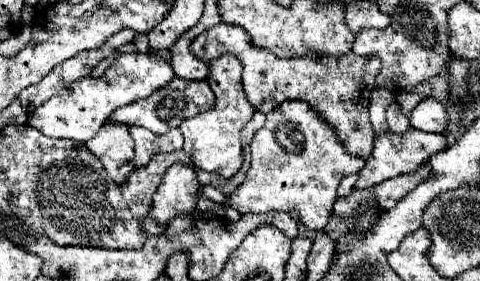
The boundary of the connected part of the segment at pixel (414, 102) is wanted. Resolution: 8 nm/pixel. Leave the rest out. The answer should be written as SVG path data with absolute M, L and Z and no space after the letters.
M401 92L396 95L397 102L400 104L400 109L408 118L412 110L421 102L421 97L413 93Z

